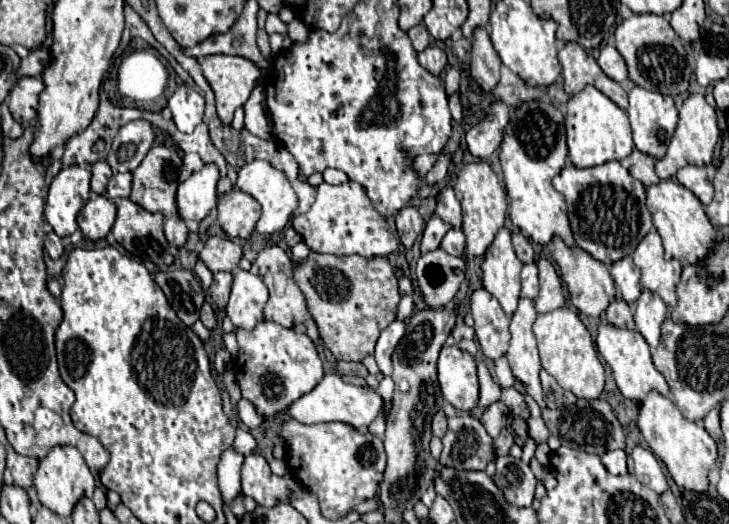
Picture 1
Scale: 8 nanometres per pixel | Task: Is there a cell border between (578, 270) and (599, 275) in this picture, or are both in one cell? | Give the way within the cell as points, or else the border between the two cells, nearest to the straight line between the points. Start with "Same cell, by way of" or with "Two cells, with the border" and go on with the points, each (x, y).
Same cell, by way of (597, 271)

